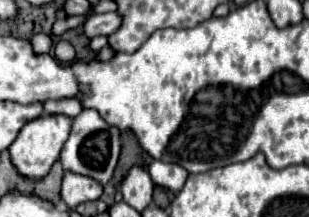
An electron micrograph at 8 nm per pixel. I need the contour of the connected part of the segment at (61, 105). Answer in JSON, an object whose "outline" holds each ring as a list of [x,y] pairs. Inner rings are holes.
{"outline":[[[48,100],[44,104],[44,114],[64,114],[68,118],[74,118],[82,112],[82,106],[78,100]]]}

